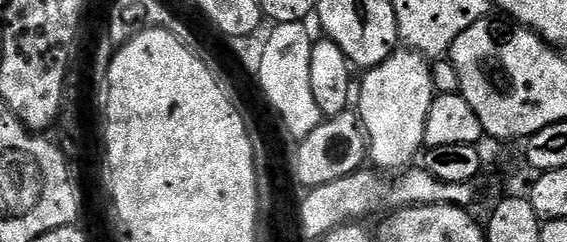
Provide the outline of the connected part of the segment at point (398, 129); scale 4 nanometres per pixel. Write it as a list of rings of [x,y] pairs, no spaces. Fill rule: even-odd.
[[[398,50],[364,76],[355,108],[357,104],[361,127],[365,129],[368,159],[381,170],[404,170],[414,163],[413,155],[422,151],[425,142],[427,114],[435,95],[430,61],[420,52]]]

